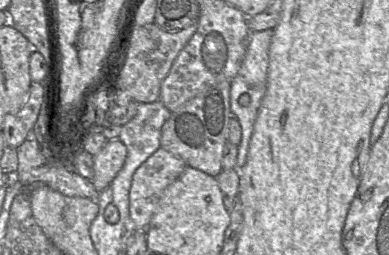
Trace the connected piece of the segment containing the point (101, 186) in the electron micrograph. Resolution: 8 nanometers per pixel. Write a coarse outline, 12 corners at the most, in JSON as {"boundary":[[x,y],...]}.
{"boundary":[[108,140],[93,156],[93,187],[110,187],[124,165],[126,146]]}

